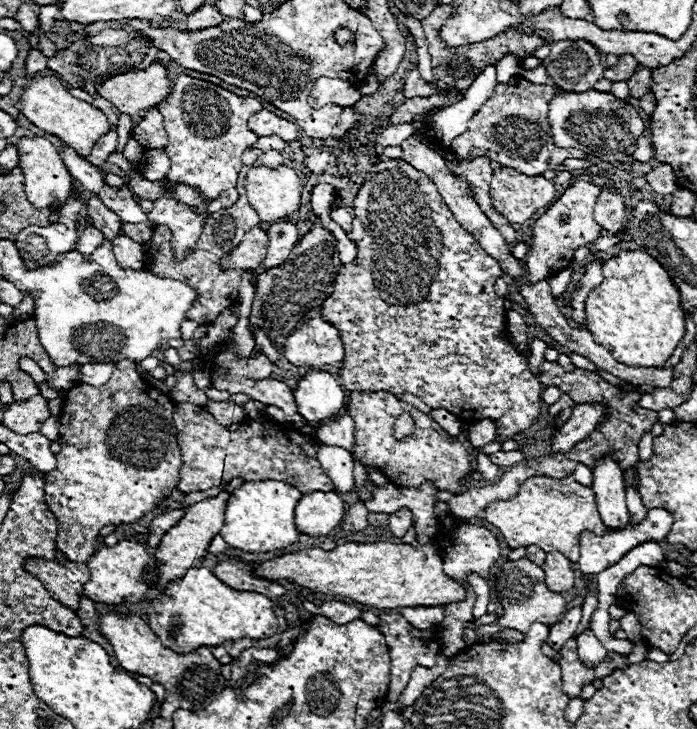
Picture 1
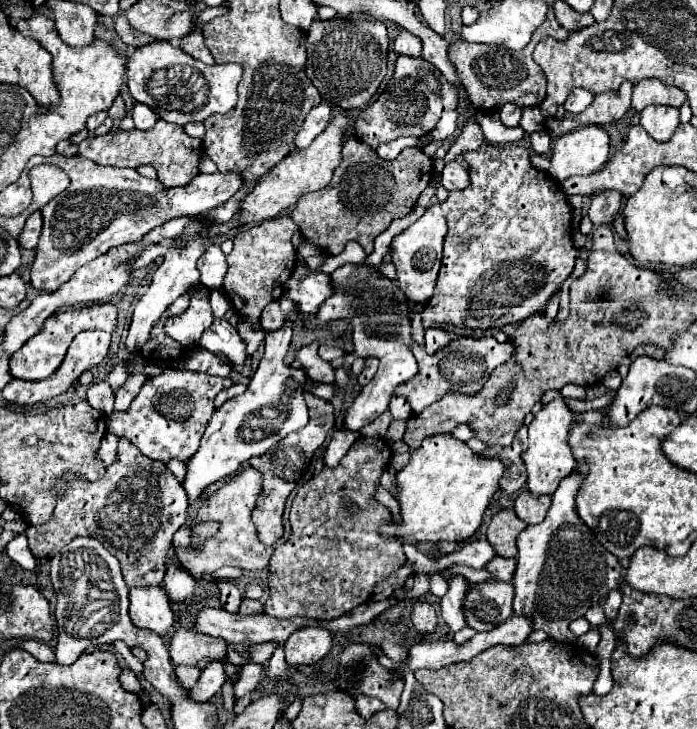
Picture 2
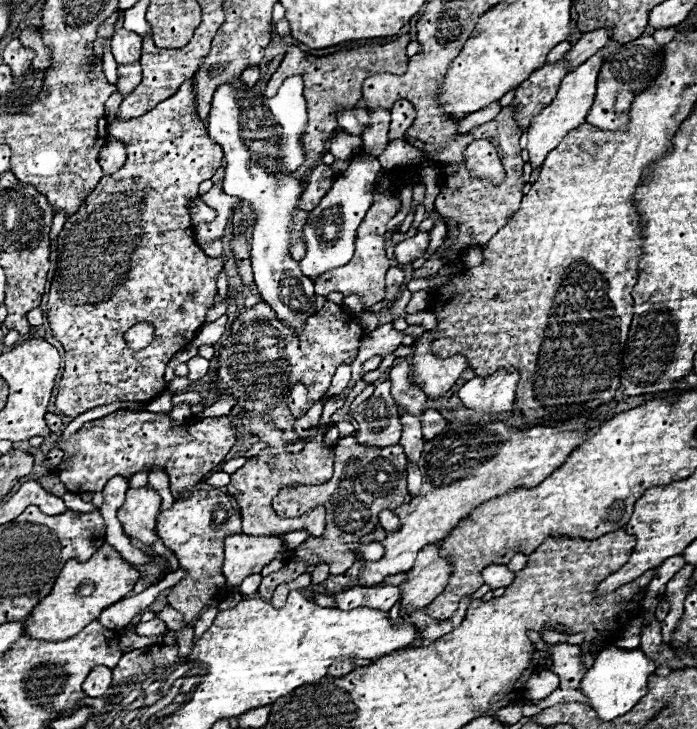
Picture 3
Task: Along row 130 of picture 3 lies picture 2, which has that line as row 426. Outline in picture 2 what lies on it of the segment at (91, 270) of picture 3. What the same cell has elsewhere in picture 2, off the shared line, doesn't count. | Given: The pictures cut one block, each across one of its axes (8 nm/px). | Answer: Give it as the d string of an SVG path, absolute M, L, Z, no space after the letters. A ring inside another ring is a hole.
M164 370L160 376L150 378L142 386L126 412L112 412L108 416L108 432L130 440L150 460L160 460L164 464L170 460L180 460L186 464L196 454L204 428L216 410L216 394L226 386L232 386L230 378L226 380L190 370Z

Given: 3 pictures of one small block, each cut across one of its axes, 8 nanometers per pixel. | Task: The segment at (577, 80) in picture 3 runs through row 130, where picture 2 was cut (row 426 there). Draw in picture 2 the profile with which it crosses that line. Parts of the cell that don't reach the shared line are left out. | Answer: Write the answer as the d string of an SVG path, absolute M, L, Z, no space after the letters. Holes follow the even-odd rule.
M556 398L556 400L548 402L546 408L542 408L534 416L532 424L528 426L530 444L528 444L528 450L520 454L520 458L526 464L526 472L528 472L526 488L534 496L542 496L542 494L552 496L556 492L560 480L574 472L576 460L570 452L570 446L566 444L566 436L568 436L568 430L570 430L572 422L574 422L574 412L566 406L564 398Z

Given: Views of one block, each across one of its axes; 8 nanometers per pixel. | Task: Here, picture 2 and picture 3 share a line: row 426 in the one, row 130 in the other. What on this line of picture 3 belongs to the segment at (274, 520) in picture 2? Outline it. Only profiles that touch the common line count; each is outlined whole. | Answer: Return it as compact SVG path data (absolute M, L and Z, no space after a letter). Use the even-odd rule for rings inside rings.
M404 34L398 40L388 42L388 44L372 44L372 46L342 50L342 52L322 56L322 58L304 54L300 48L290 46L290 50L286 52L280 68L268 80L264 96L274 96L278 92L278 88L282 86L282 82L290 76L302 76L302 80L304 80L306 110L310 114L310 124L306 126L306 130L302 134L302 146L304 146L304 152L306 152L306 162L294 174L290 174L292 178L302 178L302 176L306 176L306 172L312 166L316 166L316 162L320 160L320 156L324 152L326 140L336 130L336 108L338 106L340 108L352 108L352 106L358 104L358 100L362 98L364 78L370 78L370 76L382 74L382 72L402 76L406 72L406 68L408 68L408 56L406 56L408 42L410 42L410 36Z

